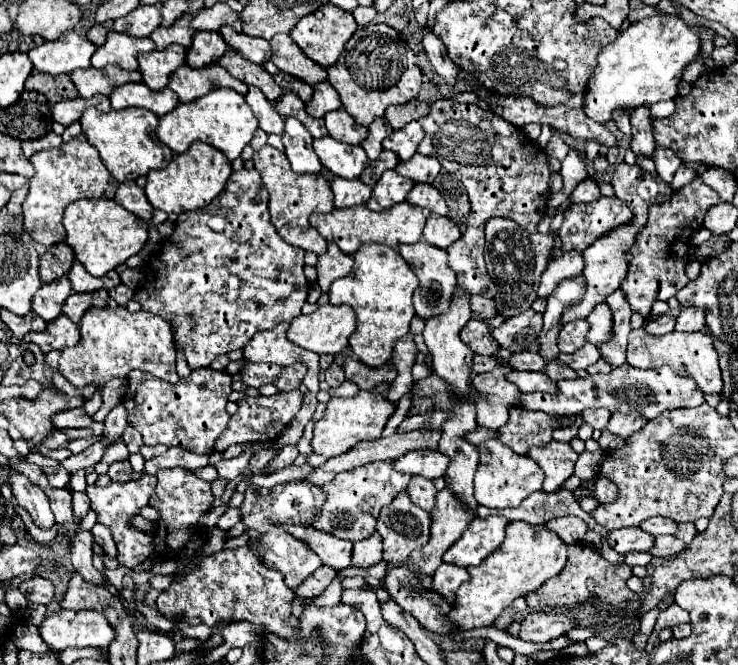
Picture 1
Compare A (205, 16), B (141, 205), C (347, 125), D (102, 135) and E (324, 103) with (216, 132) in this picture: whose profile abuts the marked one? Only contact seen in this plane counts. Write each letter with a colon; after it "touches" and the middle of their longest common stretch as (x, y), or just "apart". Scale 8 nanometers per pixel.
A: apart
B: apart
C: apart
D: touches (160, 140)
E: apart

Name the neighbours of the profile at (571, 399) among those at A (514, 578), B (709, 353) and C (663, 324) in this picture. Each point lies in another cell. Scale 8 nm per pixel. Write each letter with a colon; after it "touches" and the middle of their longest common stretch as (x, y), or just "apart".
A: apart
B: touches (672, 370)
C: apart

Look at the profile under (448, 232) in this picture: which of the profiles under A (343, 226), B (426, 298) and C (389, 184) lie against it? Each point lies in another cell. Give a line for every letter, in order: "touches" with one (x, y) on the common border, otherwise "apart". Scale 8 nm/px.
A: touches (423, 228)
B: touches (433, 245)
C: apart

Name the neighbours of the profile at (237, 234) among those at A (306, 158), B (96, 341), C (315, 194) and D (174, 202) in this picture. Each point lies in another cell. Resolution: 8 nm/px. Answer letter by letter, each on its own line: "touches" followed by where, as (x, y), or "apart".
A: apart
B: touches (166, 322)
C: touches (269, 215)
D: touches (212, 201)

